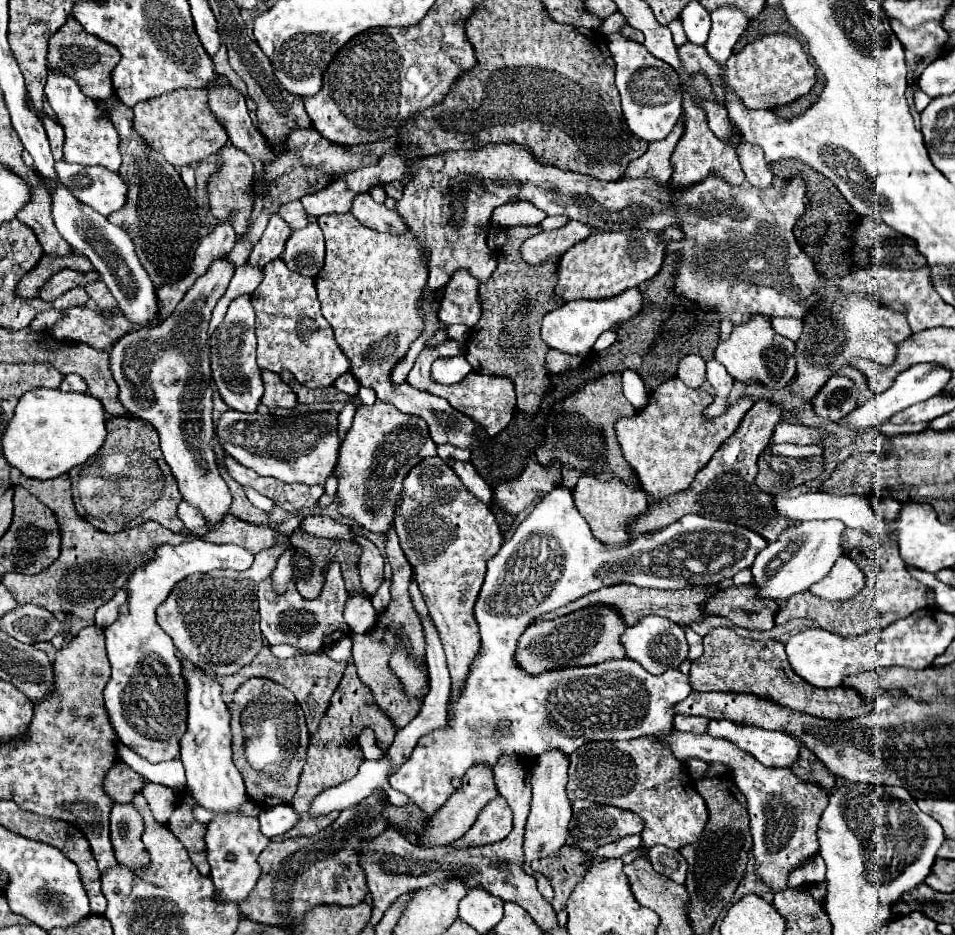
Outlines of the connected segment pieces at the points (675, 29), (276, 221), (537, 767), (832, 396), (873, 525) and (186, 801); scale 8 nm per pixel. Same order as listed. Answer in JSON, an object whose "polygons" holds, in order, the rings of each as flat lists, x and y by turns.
{"polygons":[[[679,20,669,22,669,26,667,26,667,28,671,30,671,34,673,34,673,42,675,42,677,46,681,46,681,44,685,44,685,42,687,42,685,32,683,32,683,26,681,26,681,22,679,22]],[[273,214,261,240,253,246,247,264,255,268,263,268,265,264,269,264,269,260,275,260,279,256,279,250,283,250,289,234,291,234,289,226,285,226,285,222,277,214]],[[547,750,531,766,533,800,531,800,527,826,525,826,525,844,523,844,527,862,553,856,567,840,567,824,571,818,571,800,565,794,567,766,569,766,569,756,561,754,561,750]],[[833,374,833,378,829,378,825,386,821,386,821,390,813,396,811,406,819,418,839,422,853,408,857,408,857,398,859,392,855,384,845,376]],[[811,490,805,492,797,498,781,498,775,496,773,498,773,508,777,510,777,514,781,514,787,520,793,522,803,522,803,520,827,520,827,518,835,518,841,520,847,528,859,528,865,530,867,534,875,536,877,542,885,542,885,546,889,546,889,534,887,534,887,526,883,522,883,518,879,514,873,514,873,506,869,506,869,498,867,496,859,496,859,494,827,494,821,490]],[[183,794,175,812,169,818,169,830,173,830,173,834,177,836,177,840,185,846,185,850,189,852,191,862,197,866,201,876,209,876,209,864,205,858,205,824,197,822,193,818,193,814,189,812,197,802,189,796]]]}

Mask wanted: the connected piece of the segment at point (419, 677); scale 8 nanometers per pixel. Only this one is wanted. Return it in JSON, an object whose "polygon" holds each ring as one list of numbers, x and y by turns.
{"polygon":[[403,642,393,652,389,666,401,680,409,696,419,696,419,698,426,696,429,691,428,673,417,664,416,660,407,655]]}

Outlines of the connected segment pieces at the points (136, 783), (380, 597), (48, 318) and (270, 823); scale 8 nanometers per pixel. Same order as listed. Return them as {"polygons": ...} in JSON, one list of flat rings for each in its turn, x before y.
{"polygons":[[[115,762,103,782,105,794,109,794,109,798,119,804,131,802,133,794,141,790,141,786,143,778,133,768,125,766,125,762]],[[385,578,381,582,381,586,379,586,379,590,375,592,375,596,371,598,371,604,373,604,373,608,375,608,377,614,383,612,383,608,389,604,389,588,391,588,391,580]],[[51,308,51,310,43,310,41,314,37,314,37,318,33,318,33,322,29,324,29,330,51,330,55,326,55,318,65,316,63,310]],[[273,806,269,810,261,810,259,814,261,832,269,838,285,834,297,824,297,818,301,816,297,814,297,810,293,810,293,806]]]}

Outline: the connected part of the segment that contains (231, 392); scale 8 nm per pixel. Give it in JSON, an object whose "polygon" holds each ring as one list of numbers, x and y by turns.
{"polygon":[[239,296,229,304,225,320,209,338,209,346,211,346,213,382,225,404,239,412,255,412,263,396,263,382,261,382,261,370,255,362,257,338,255,338,255,312,251,306,251,296]]}

